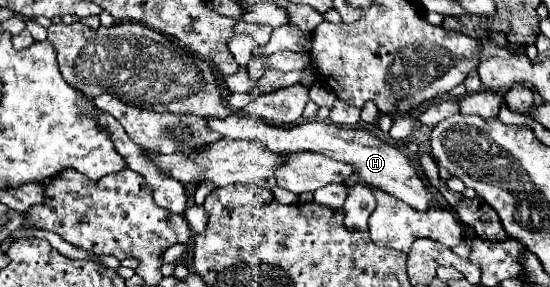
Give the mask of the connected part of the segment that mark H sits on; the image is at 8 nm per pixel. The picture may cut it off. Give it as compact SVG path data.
M234 112L228 118L204 118L208 128L218 132L224 138L246 138L246 140L258 140L262 142L268 150L272 152L320 152L332 160L340 160L346 164L354 166L354 174L346 180L346 186L356 184L358 180L362 184L370 184L374 188L380 188L402 202L410 204L416 210L428 208L428 204L438 204L438 200L428 192L426 184L418 176L418 172L412 168L408 156L404 156L400 150L394 146L382 142L378 136L370 134L368 130L362 128L350 128L350 126L338 126L338 124L328 124L328 122L318 122L310 120L298 126L288 126L288 128L278 128L274 124L268 124L260 118L252 118L244 112Z

